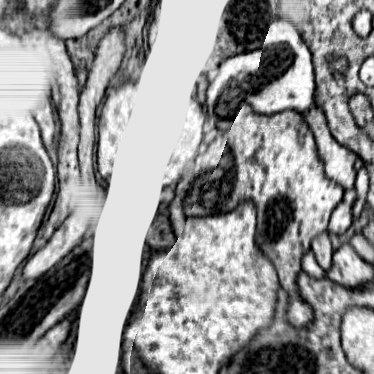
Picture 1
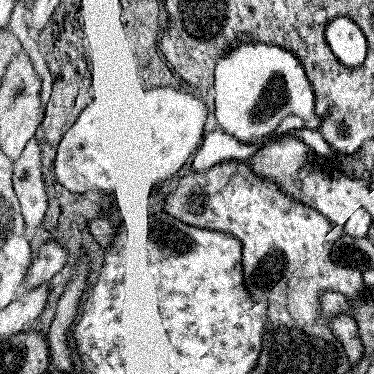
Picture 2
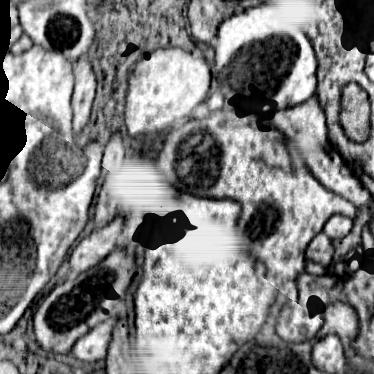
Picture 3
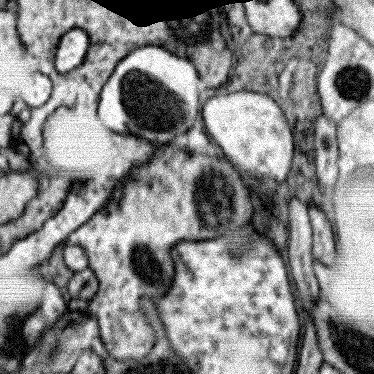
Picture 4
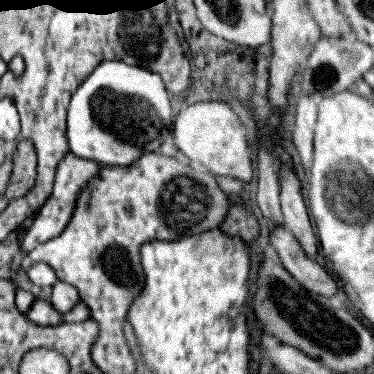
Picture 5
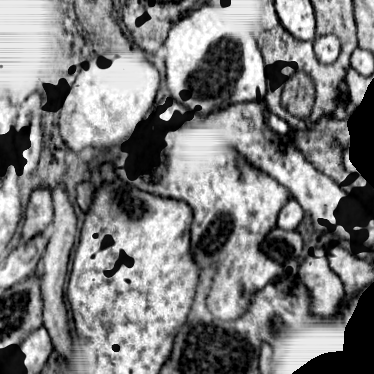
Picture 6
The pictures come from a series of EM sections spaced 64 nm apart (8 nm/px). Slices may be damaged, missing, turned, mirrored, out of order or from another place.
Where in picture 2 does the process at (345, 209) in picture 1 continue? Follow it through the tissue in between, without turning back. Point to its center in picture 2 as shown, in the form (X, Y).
(359, 223)

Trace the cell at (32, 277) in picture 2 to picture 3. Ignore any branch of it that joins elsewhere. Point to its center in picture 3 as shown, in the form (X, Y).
(107, 205)

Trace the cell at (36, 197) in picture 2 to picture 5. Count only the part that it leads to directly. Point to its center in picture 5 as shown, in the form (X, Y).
(305, 109)

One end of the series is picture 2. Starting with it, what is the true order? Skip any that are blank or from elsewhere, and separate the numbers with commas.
2, 6, 4, 3, 5, 1

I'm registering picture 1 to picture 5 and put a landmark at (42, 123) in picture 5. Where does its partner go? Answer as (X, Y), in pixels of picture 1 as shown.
(340, 71)

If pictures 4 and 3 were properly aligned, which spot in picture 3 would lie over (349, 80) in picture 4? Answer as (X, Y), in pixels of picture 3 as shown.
(68, 28)

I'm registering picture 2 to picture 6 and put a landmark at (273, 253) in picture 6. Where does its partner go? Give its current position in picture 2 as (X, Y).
(344, 260)

